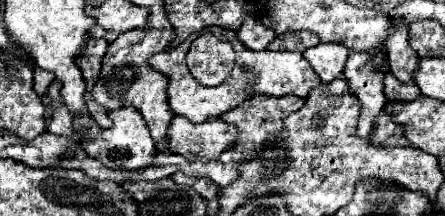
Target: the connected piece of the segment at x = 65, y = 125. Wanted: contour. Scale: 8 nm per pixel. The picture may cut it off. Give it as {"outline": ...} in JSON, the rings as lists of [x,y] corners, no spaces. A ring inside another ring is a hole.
{"outline":[[[54,80],[48,86],[48,98],[50,98],[50,104],[52,104],[52,120],[50,120],[48,130],[58,136],[72,136],[74,134],[73,120],[75,113],[62,104],[58,80]]]}

